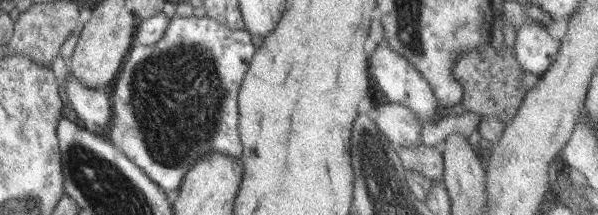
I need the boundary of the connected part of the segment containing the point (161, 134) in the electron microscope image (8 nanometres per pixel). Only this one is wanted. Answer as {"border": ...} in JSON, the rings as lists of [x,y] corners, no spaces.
{"border":[[[172,16],[168,21],[166,30],[162,38],[151,45],[134,44],[125,56],[124,63],[120,67],[120,73],[113,84],[108,89],[110,92],[110,102],[112,105],[112,116],[109,123],[109,140],[112,144],[125,154],[128,159],[139,167],[152,181],[155,181],[165,193],[179,191],[180,184],[183,183],[185,173],[205,155],[212,151],[218,151],[225,155],[232,155],[241,160],[243,153],[243,144],[241,143],[239,133],[239,112],[238,112],[238,93],[244,80],[247,70],[250,68],[250,62],[253,59],[257,47],[253,45],[253,39],[247,30],[234,30],[225,27],[218,21],[210,17],[203,16],[197,18]]]}

